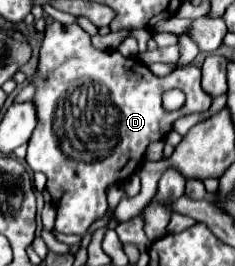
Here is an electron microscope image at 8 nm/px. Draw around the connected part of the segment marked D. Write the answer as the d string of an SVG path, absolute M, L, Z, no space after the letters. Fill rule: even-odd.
M51 21L45 25L43 41L39 49L39 65L31 77L35 85L33 103L37 109L37 127L27 145L27 165L31 171L41 171L47 177L47 189L57 205L55 229L67 235L83 235L93 221L107 211L107 187L115 181L125 181L137 171L137 165L145 157L145 149L153 141L165 139L173 129L175 119L189 111L205 111L213 97L201 89L201 69L195 65L183 65L165 77L155 77L135 57L123 57L115 51L101 51L91 45L89 33L79 25L61 25ZM167 89L181 89L187 95L185 107L175 113L167 113L161 107L161 95Z

